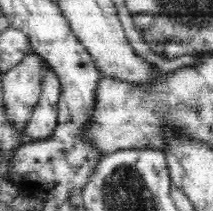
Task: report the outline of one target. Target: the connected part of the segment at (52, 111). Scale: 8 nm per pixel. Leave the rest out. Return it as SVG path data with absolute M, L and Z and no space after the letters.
M46 64L43 70L42 94L33 110L33 118L25 129L23 139L32 143L53 136L58 123L58 102L61 96L61 82Z

